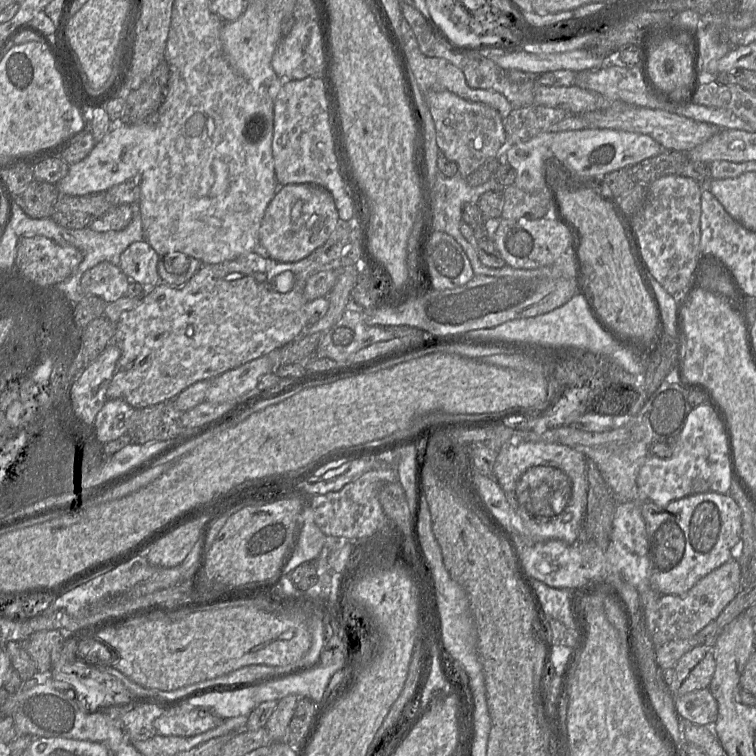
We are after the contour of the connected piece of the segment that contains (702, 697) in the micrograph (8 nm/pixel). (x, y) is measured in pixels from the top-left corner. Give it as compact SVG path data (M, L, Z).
M708 688L674 696L674 706L679 718L711 727L716 722L718 704Z

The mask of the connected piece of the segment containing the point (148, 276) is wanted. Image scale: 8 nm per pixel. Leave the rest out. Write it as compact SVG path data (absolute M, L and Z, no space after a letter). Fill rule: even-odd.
M145 241L134 242L120 256L119 267L130 281L138 282L146 289L160 282L158 274L159 255Z

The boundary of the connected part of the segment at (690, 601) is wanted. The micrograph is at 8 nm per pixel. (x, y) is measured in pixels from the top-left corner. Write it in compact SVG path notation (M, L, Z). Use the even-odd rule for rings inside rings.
M730 559L700 579L688 592L681 595L660 595L644 608L644 622L655 646L669 641L691 638L715 620L735 598L741 585L741 567Z

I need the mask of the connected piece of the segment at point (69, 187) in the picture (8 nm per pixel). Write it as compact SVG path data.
M153 120L138 124L113 123L103 139L96 143L82 161L69 166L67 175L55 185L60 194L84 196L105 193L115 185L137 180L156 163L158 156L158 127Z

